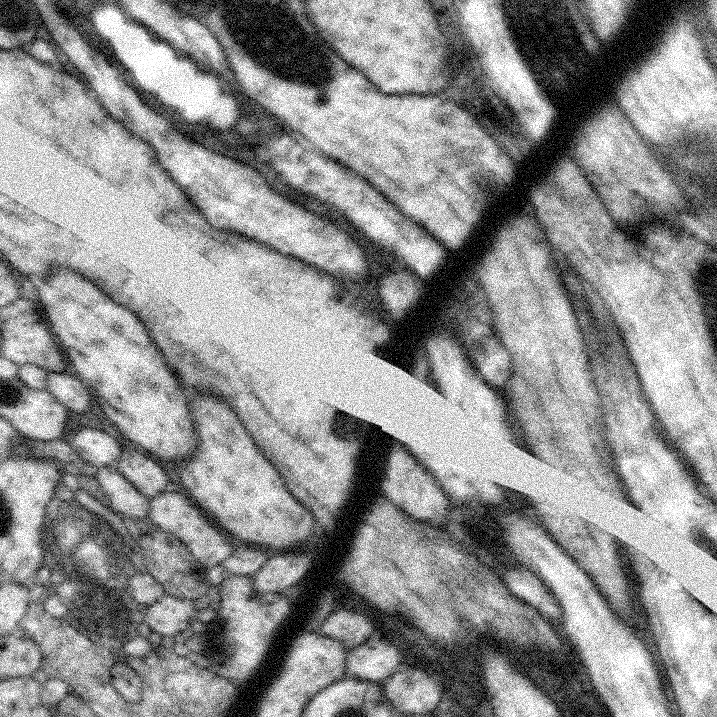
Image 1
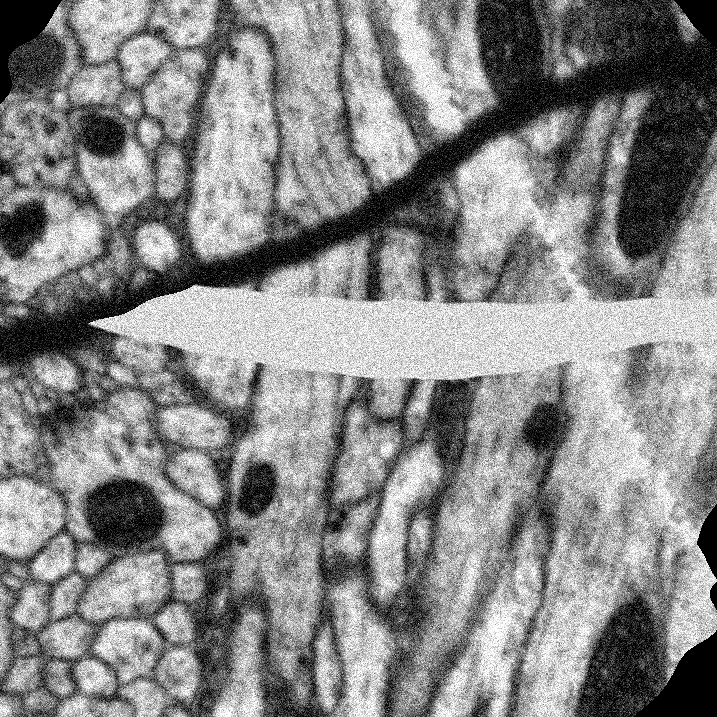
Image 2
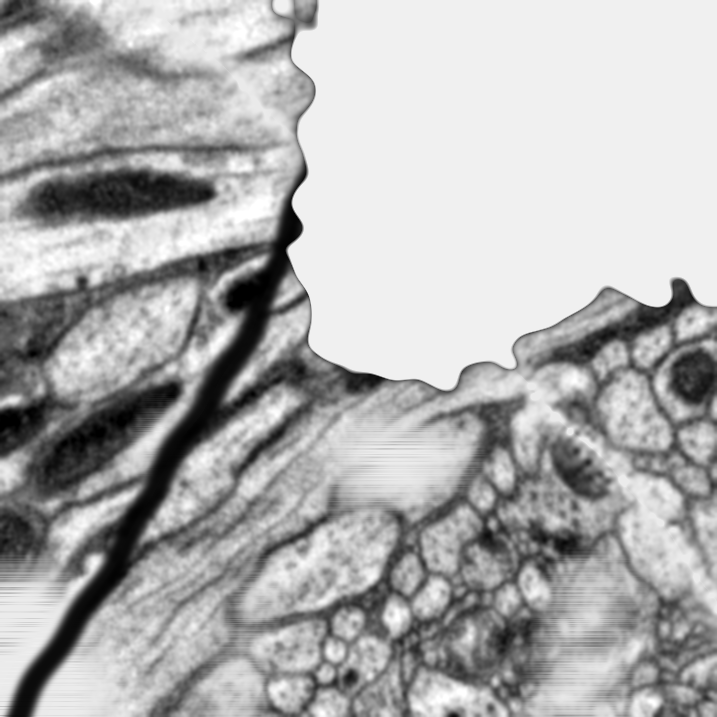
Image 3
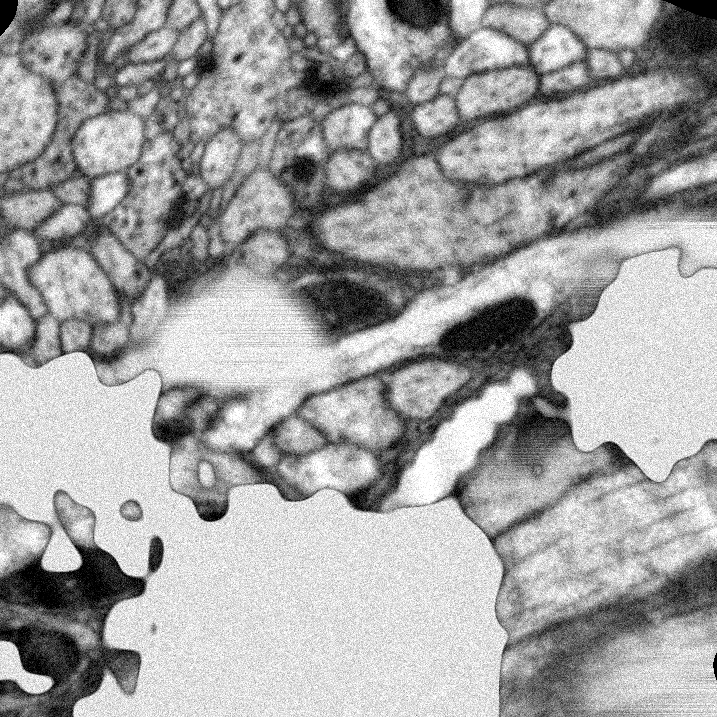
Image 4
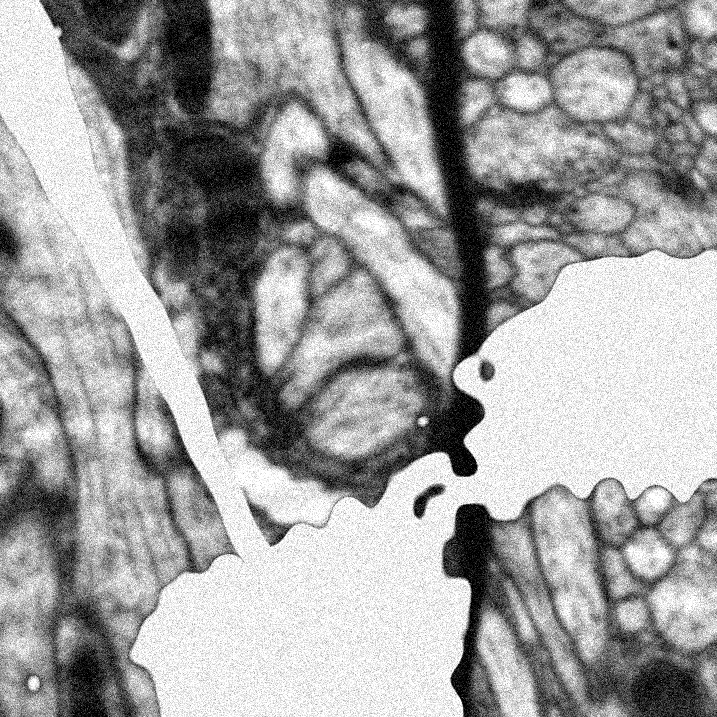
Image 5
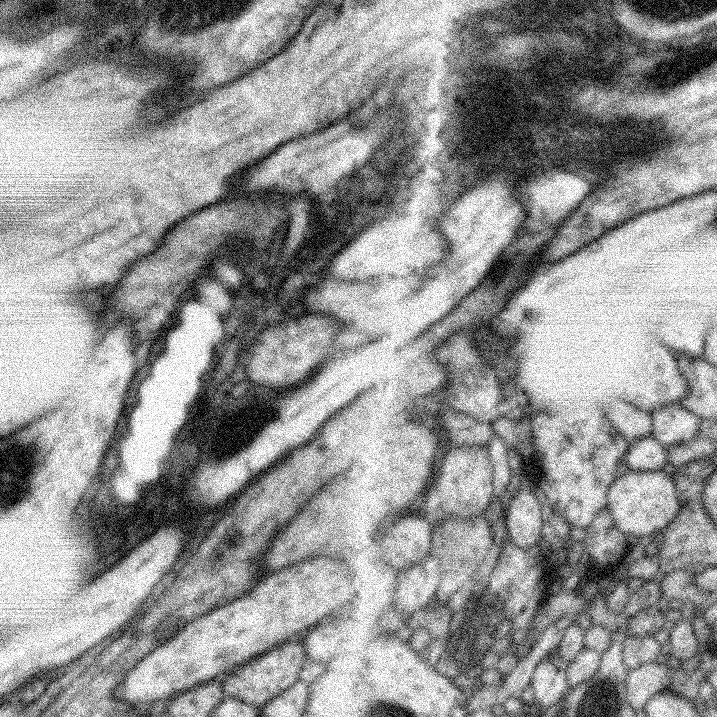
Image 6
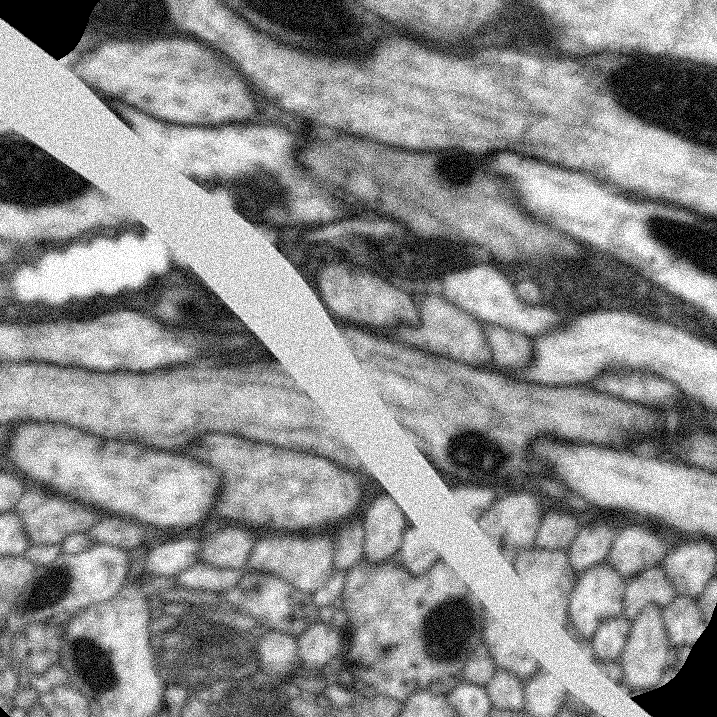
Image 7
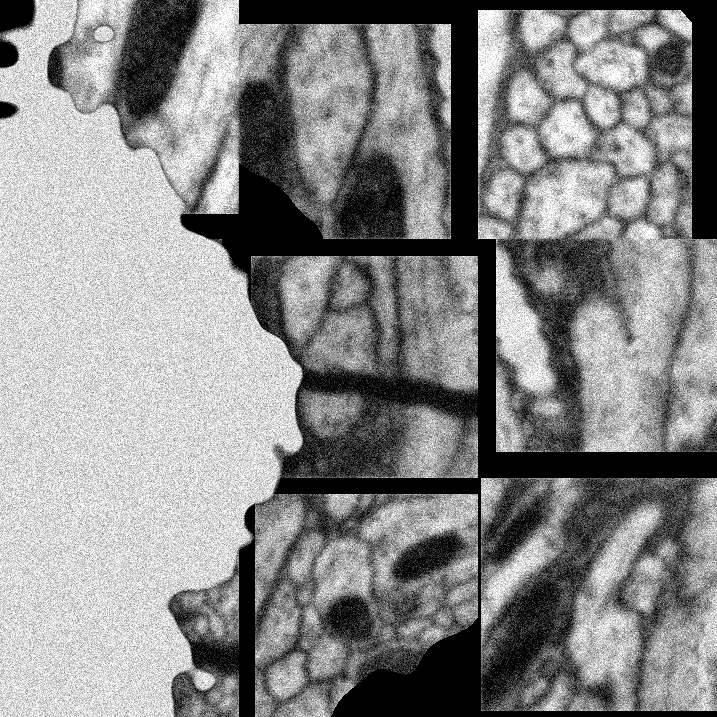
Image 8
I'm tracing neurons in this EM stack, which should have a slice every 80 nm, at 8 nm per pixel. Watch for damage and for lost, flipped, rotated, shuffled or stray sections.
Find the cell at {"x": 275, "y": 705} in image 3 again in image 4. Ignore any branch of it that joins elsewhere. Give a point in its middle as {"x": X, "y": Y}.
{"x": 553, "y": 50}

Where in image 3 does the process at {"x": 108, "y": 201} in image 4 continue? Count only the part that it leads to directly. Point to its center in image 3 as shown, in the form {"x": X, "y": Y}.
{"x": 659, "y": 491}

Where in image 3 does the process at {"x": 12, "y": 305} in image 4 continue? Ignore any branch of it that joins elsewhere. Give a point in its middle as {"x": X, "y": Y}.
{"x": 689, "y": 372}

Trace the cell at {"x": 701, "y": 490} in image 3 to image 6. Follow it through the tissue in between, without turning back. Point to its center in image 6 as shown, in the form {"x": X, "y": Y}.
{"x": 694, "y": 449}

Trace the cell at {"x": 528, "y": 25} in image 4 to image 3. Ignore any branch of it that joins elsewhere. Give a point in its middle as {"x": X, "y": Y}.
{"x": 328, "y": 706}

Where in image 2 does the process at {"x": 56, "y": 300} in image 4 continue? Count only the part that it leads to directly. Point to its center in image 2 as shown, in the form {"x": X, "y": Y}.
{"x": 140, "y": 585}

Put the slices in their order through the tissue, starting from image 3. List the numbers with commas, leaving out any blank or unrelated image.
3, 1, 2, 7, 8, 6, 5, 4

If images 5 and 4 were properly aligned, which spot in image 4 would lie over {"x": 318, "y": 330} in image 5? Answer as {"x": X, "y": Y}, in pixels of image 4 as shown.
{"x": 338, "y": 431}

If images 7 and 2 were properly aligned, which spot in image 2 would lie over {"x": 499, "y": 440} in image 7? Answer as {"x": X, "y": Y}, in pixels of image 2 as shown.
{"x": 270, "y": 508}

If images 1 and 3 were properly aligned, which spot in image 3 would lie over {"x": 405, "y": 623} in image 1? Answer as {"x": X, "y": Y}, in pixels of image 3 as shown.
{"x": 629, "y": 305}

